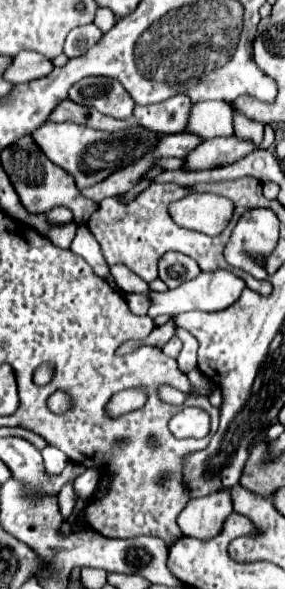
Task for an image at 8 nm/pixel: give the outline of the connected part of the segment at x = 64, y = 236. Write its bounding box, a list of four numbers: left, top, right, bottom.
[49,223,73,249]

